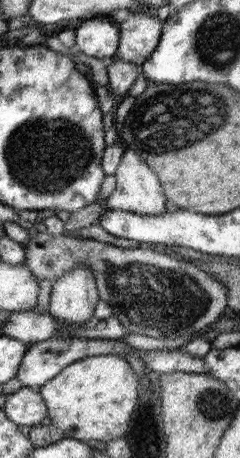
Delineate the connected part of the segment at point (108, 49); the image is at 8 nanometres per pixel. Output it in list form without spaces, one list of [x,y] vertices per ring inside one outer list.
[[[110,16],[92,17],[74,27],[73,40],[80,52],[90,57],[114,57],[120,47],[120,28]]]

